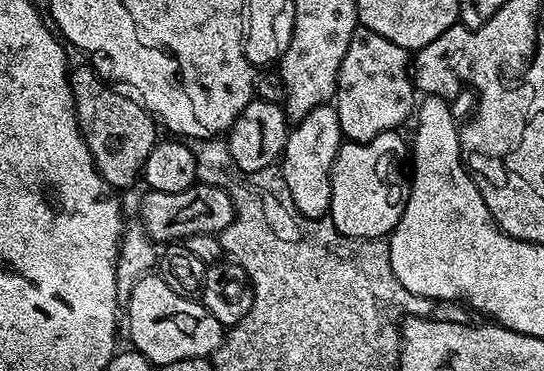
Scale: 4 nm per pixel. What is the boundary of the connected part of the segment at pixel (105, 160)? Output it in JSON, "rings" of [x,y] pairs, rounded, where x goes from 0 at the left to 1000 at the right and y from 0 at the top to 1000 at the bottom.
{"rings":[[[162,173],[136,183],[129,197],[129,235],[132,237],[136,296],[143,340],[156,367],[156,383],[169,410],[180,469],[211,512],[239,504],[250,485],[256,488],[263,442],[268,439],[283,388],[290,377],[281,310],[252,267],[232,256],[226,245],[206,235],[193,213],[182,208]]]}

